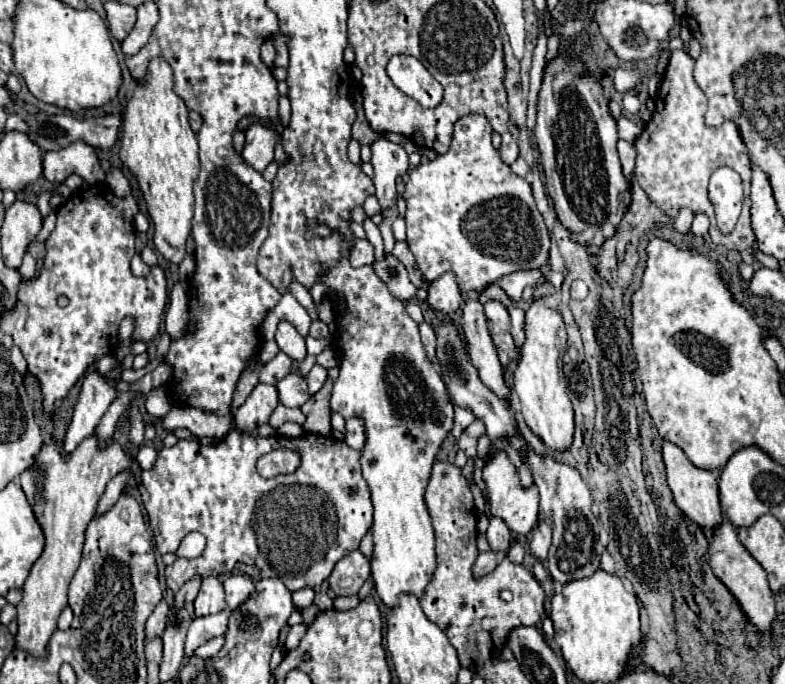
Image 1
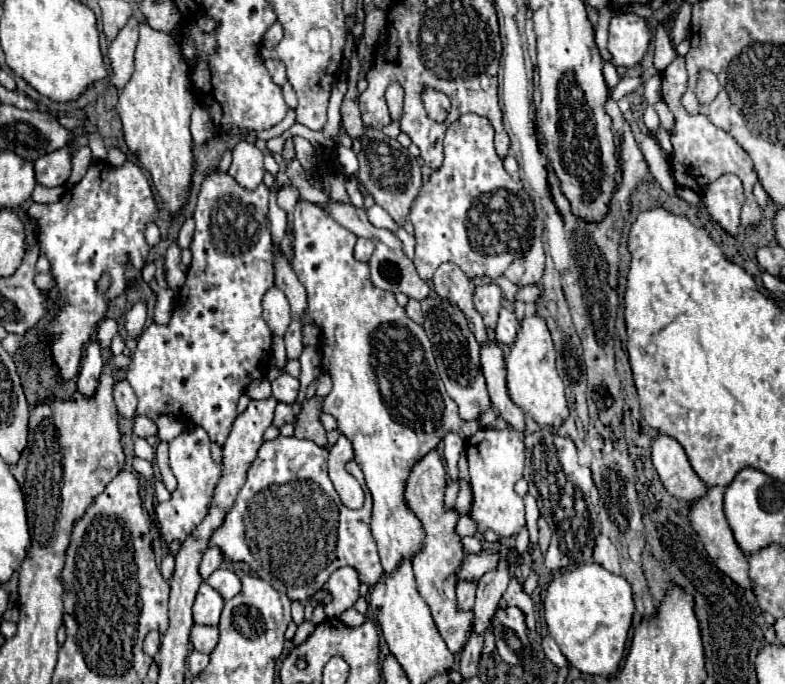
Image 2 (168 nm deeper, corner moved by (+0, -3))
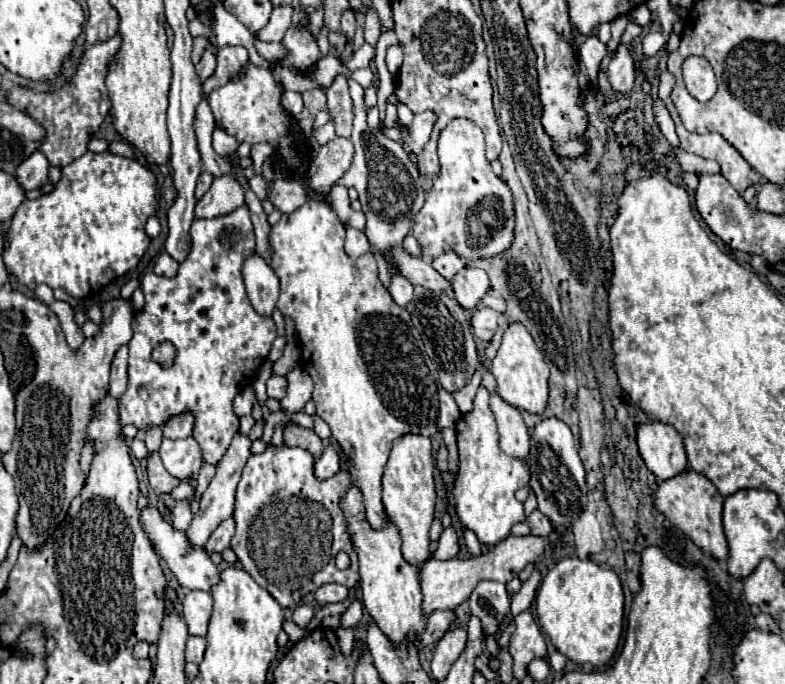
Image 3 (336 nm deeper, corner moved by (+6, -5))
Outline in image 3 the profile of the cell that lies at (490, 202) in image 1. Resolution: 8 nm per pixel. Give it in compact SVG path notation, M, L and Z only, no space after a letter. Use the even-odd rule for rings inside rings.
M454 119L442 129L438 137L440 173L410 229L422 247L424 259L430 261L446 251L458 251L462 259L474 261L510 249L514 241L514 195L494 175L484 149L482 129L468 119Z

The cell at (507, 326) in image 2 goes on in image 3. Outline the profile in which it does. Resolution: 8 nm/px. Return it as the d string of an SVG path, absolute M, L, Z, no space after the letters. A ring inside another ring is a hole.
M480 307L472 313L472 329L474 329L474 335L482 341L492 341L496 329L498 329L498 319L500 319L500 313L496 313L494 309L488 309L488 307Z

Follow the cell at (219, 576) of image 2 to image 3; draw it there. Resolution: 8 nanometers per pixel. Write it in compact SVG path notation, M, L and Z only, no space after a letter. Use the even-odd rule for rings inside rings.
M140 495L140 501L138 501L138 507L140 507L140 521L142 521L142 527L148 535L148 539L152 541L156 553L166 561L166 565L170 567L170 571L174 573L174 577L178 579L178 583L186 589L200 589L200 591L210 591L214 587L214 583L218 583L220 579L220 571L218 567L210 561L210 557L206 555L206 551L202 549L196 549L196 547L190 547L188 541L186 541L186 535L180 533L180 531L174 531L172 525L164 519L164 515L156 509L156 507L150 507L148 505L148 499L144 495Z

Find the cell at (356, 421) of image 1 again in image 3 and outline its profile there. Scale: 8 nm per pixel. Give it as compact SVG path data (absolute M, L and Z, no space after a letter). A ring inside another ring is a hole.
M332 441L326 449L324 449L324 453L322 453L322 457L316 461L316 465L314 465L314 473L316 473L316 477L318 479L328 479L328 477L332 477L334 473L338 473L340 471L340 455L338 455L338 443L336 441Z

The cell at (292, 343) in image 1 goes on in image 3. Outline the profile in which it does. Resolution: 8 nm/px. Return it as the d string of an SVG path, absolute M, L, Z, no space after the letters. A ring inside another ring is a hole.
M252 255L246 259L244 269L244 283L246 283L246 293L250 297L250 303L254 307L254 311L258 315L272 315L272 311L276 309L276 301L278 301L278 277L274 275L272 267L260 257L260 255Z

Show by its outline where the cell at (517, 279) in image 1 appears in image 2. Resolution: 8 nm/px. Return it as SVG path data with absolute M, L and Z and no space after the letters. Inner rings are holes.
M536 237L534 239L534 245L526 257L526 271L524 271L524 277L520 279L520 285L532 285L536 281L540 281L542 273L544 273L544 245L542 245L542 239Z

